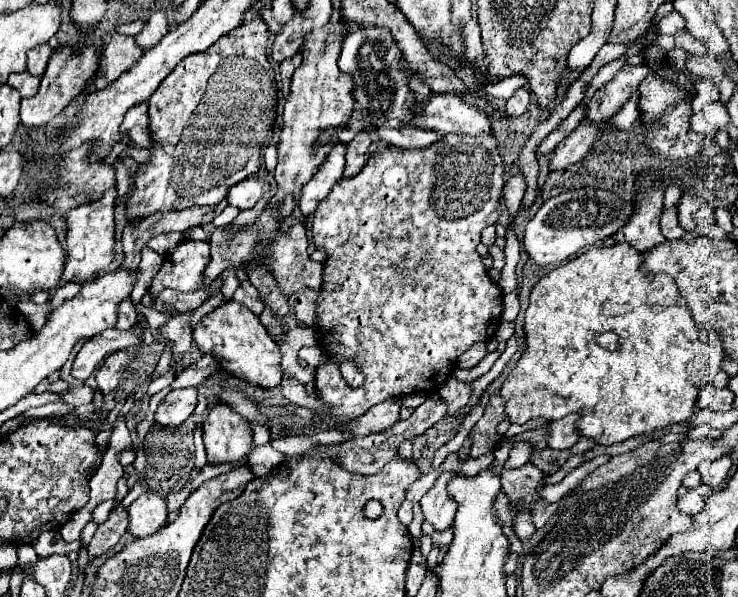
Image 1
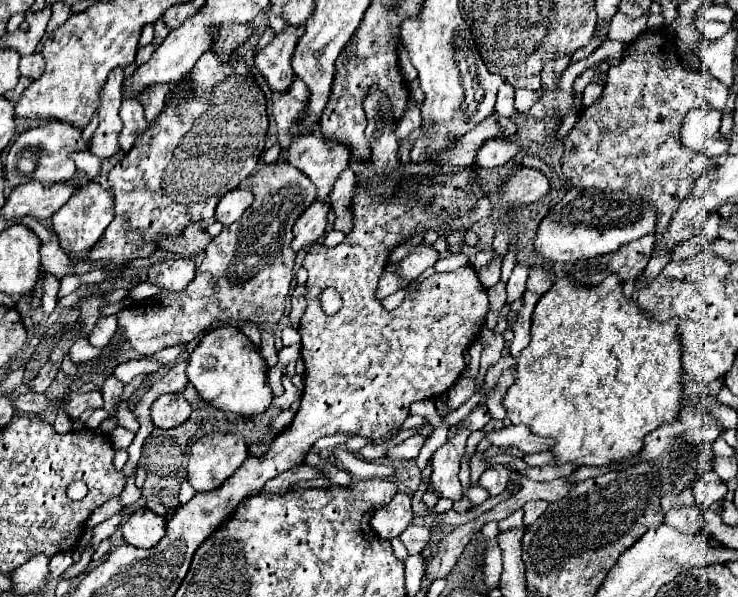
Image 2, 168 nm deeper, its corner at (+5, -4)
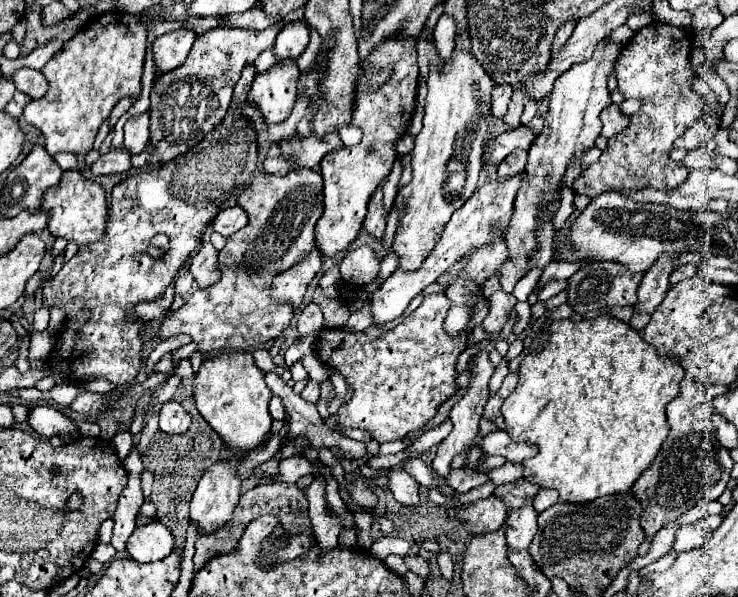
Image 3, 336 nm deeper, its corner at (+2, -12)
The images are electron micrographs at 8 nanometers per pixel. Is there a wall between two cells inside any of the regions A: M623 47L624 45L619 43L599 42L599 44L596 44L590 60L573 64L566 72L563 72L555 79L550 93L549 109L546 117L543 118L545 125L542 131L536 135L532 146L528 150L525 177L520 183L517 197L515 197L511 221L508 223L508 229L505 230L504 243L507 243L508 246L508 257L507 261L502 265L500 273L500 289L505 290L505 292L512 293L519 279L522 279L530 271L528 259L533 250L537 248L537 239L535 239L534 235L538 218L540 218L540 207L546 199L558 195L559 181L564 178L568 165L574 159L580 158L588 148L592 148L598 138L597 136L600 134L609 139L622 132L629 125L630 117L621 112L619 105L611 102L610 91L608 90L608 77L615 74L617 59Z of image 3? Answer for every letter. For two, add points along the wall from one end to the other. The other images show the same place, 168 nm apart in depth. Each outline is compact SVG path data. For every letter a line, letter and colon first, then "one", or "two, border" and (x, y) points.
A: two, border (611, 104), (607, 105), (600, 112), (600, 133)

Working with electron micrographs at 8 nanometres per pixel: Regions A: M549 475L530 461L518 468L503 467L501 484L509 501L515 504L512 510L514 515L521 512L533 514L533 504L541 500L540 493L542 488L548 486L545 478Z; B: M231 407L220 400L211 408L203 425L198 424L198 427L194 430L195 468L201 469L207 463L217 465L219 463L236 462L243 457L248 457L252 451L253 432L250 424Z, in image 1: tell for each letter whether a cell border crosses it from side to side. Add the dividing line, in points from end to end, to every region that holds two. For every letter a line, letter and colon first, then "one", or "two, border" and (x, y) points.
A: one
B: two, border (203, 425), (201, 437), (206, 454), (205, 459), (208, 462)

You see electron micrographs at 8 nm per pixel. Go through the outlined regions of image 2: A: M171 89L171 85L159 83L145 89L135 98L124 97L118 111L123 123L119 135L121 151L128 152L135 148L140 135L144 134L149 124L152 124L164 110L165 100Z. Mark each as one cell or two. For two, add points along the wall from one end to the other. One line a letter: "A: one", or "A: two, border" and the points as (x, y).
A: two, border (133, 98), (143, 107), (144, 117), (148, 124)

